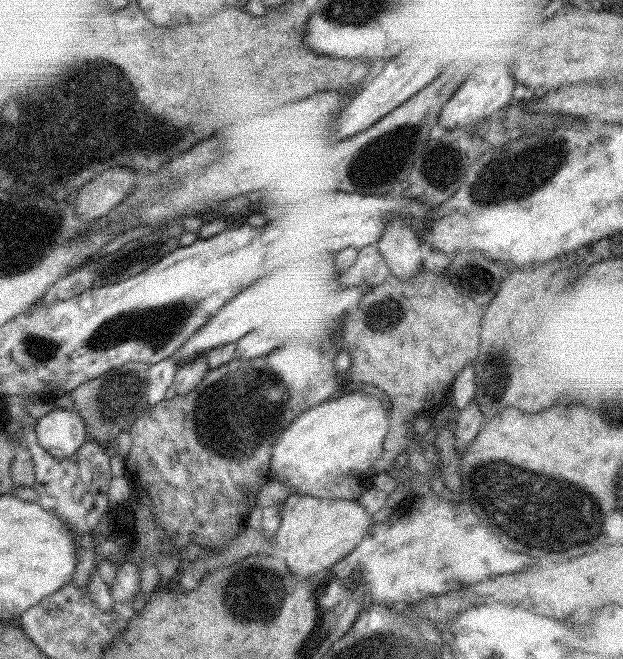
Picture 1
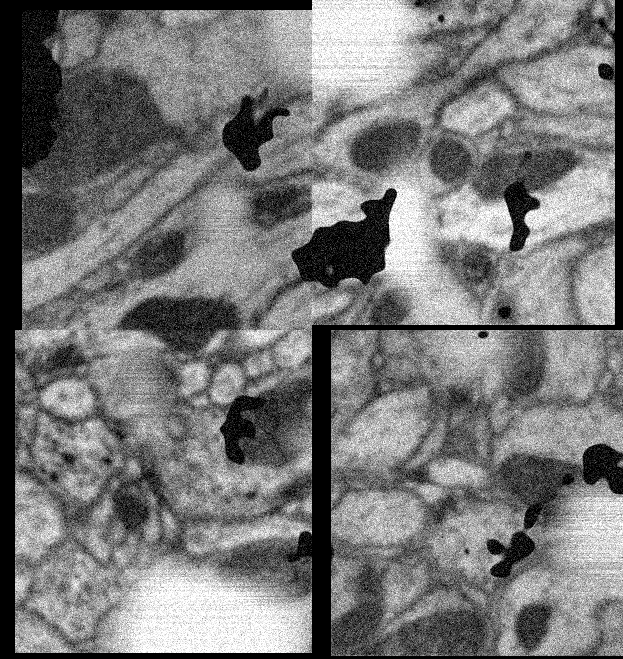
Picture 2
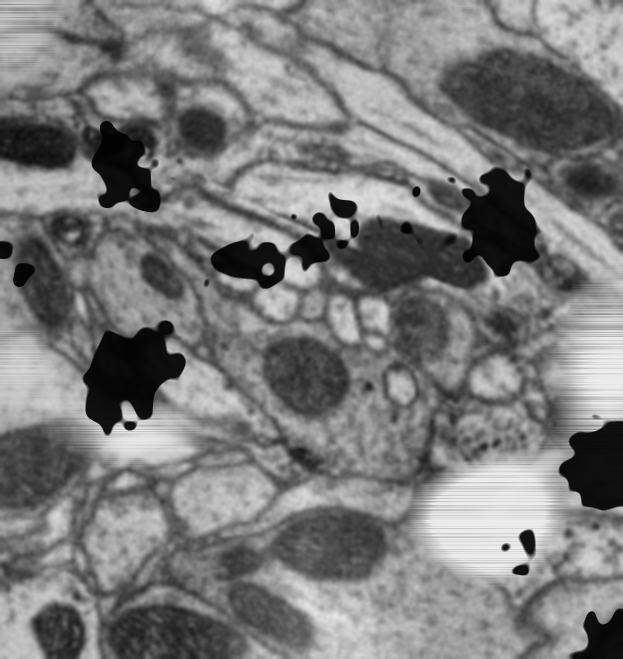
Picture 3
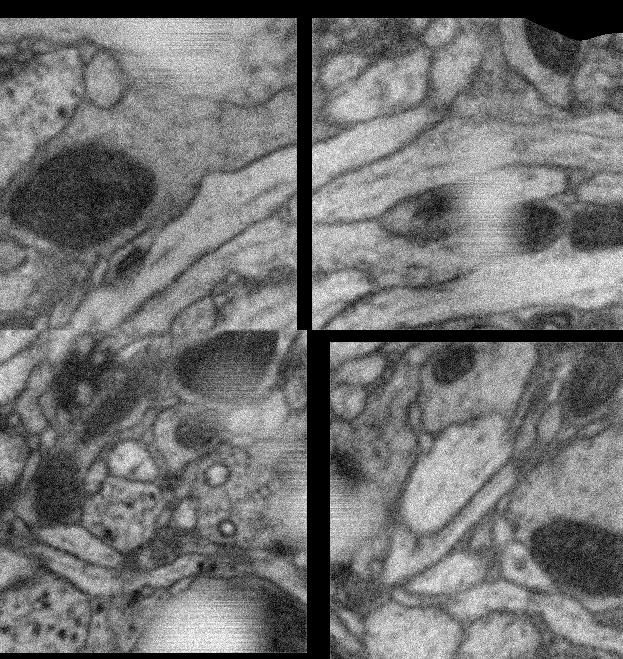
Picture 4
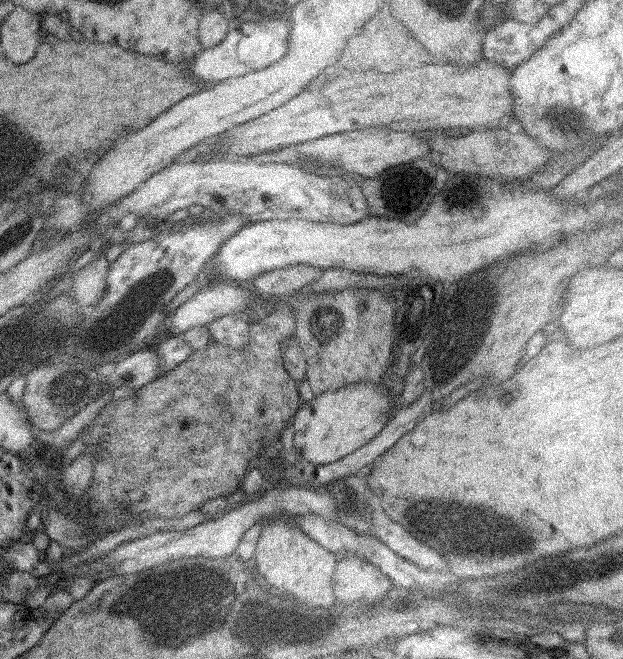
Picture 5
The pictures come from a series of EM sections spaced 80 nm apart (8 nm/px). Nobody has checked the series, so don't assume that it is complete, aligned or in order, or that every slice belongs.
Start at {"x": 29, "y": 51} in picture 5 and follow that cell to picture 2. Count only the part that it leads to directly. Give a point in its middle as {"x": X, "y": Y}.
{"x": 82, "y": 30}

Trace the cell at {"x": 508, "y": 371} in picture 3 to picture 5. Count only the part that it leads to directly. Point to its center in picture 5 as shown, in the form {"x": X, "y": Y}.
{"x": 5, "y": 424}

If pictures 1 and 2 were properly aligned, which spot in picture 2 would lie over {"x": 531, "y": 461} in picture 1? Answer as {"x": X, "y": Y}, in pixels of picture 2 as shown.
{"x": 561, "y": 455}

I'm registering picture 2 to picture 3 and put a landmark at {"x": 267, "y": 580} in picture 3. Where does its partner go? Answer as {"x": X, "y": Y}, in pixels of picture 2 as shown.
{"x": 342, "y": 604}

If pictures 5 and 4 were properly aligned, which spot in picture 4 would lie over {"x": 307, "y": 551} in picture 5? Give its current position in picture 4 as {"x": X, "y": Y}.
{"x": 432, "y": 634}

